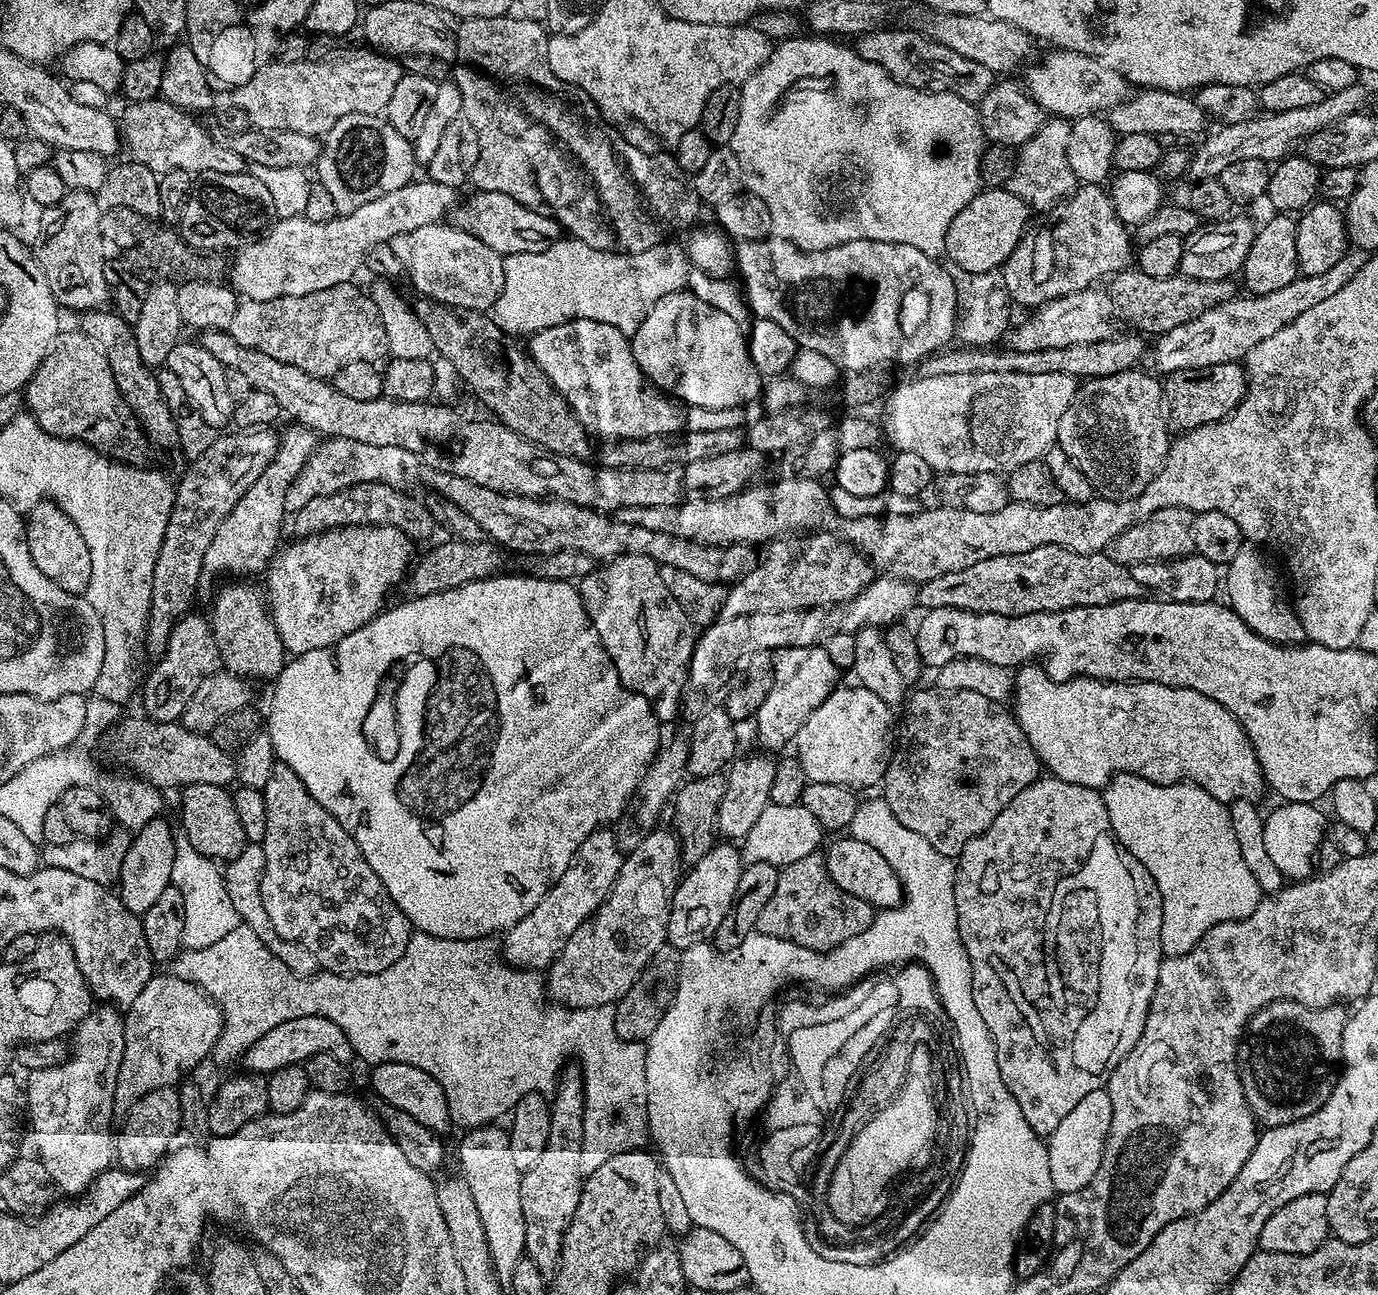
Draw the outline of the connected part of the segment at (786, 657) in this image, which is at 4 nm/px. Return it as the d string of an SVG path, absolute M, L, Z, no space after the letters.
M790 646L789 648L778 648L772 652L772 669L774 678L770 686L770 694L766 696L766 702L756 712L754 725L756 732L760 735L761 749L784 748L793 743L798 730L826 702L833 690L841 683L841 669L830 662L830 654L826 654L823 646L811 648L810 646Z

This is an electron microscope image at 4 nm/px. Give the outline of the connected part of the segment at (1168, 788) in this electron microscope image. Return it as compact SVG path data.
M1121 772L1112 777L1108 782L1107 788L1102 792L1104 805L1110 814L1110 822L1117 840L1120 841L1121 849L1133 861L1137 860L1143 871L1149 872L1152 875L1152 881L1158 886L1158 890L1162 894L1162 950L1165 957L1181 956L1192 949L1206 934L1206 930L1210 930L1214 926L1218 926L1222 922L1230 922L1231 920L1241 920L1250 914L1254 914L1254 910L1259 906L1262 893L1258 882L1254 878L1254 874L1250 874L1250 866L1246 866L1246 858L1242 858L1242 850L1238 846L1238 838L1234 834L1234 826L1229 809L1226 807L1225 801L1214 798L1206 789L1199 788L1196 784L1155 784L1141 776L1134 774L1126 774Z

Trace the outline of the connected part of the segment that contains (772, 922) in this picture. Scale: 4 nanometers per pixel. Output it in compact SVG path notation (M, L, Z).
M823 855L798 858L798 862L783 865L779 873L777 886L780 892L774 891L776 900L770 898L764 909L764 928L768 928L768 932L776 932L776 936L792 936L792 941L812 944L812 948L828 948L828 944L836 944L836 940L844 940L844 936L852 936L852 932L862 934L860 928L868 924L868 903L862 898L854 898L854 894L846 894L846 890L830 878L828 861Z

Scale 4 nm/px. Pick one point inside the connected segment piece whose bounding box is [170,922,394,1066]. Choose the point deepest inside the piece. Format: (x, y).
(255, 991)

